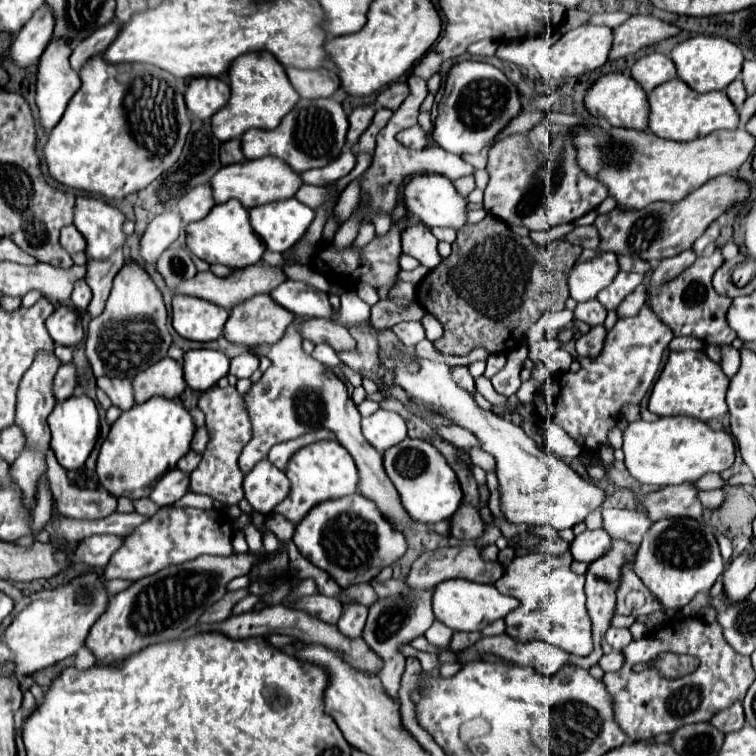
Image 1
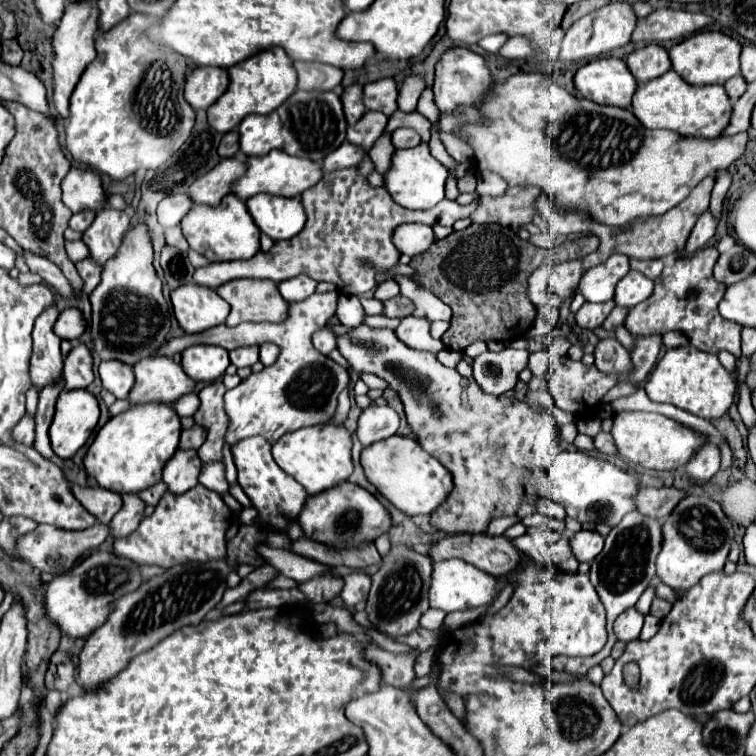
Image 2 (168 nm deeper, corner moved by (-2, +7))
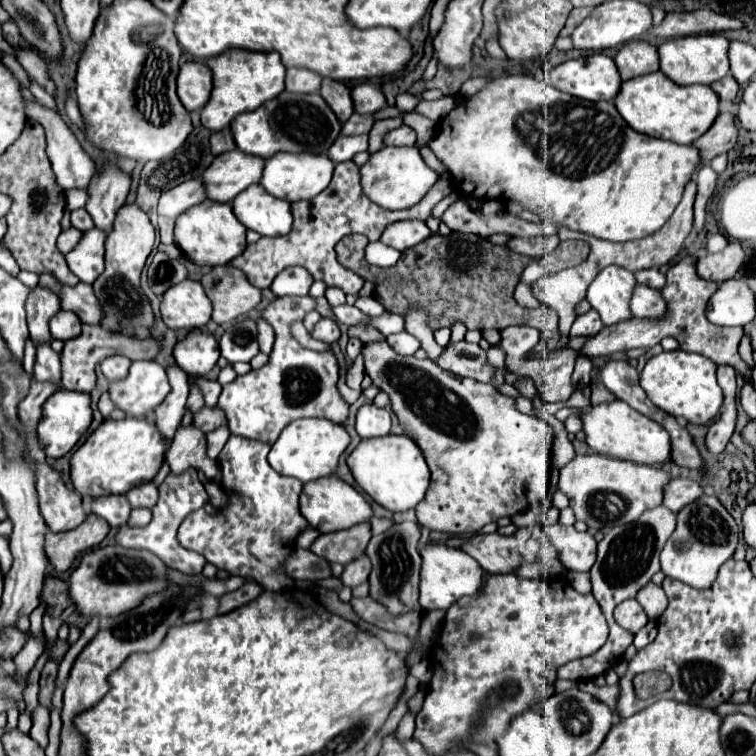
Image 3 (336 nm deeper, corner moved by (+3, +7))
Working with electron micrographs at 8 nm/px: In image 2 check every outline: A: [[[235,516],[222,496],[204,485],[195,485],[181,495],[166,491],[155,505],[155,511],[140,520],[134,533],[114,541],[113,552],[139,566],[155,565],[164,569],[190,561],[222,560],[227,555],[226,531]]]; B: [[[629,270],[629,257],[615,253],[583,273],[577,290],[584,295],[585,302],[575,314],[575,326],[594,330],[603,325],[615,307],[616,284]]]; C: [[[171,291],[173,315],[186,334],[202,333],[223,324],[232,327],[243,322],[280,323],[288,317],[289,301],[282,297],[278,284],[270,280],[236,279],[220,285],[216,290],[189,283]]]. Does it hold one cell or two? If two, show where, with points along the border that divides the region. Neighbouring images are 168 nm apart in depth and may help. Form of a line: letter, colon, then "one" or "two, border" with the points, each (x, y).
A: one
B: two, border (612, 300), (608, 299), (601, 302), (585, 301)
C: two, border (215, 290), (229, 306), (225, 323)

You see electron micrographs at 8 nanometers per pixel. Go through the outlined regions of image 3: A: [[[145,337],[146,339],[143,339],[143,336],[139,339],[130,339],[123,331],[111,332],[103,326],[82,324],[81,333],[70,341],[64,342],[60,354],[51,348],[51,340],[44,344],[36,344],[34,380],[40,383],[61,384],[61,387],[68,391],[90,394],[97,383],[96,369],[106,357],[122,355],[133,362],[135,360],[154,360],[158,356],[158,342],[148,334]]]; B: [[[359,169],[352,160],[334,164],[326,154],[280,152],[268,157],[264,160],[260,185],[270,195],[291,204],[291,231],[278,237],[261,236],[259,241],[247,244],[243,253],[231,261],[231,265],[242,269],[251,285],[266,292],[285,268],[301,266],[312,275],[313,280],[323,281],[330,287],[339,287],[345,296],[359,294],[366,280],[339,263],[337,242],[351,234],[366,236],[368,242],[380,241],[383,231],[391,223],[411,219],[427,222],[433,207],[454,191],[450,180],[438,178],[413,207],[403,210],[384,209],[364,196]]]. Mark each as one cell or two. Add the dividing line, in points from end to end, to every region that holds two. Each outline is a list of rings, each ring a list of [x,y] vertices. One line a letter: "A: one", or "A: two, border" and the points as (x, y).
A: two, border (60, 354), (61, 369), (61, 383)
B: two, border (336, 164), (332, 177), (325, 188), (312, 198), (289, 203)

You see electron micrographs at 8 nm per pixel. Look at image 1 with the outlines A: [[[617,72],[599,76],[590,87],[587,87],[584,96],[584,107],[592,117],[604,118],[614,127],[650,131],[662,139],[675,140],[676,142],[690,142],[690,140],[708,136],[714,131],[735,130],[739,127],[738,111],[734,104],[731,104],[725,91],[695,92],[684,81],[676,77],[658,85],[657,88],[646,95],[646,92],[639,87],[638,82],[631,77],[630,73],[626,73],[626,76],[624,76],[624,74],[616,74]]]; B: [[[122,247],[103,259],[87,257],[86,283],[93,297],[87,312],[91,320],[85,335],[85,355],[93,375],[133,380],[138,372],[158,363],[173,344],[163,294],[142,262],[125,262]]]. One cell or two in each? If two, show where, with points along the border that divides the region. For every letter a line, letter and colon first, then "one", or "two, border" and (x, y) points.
A: two, border (647, 94), (647, 104), (649, 107), (646, 120), (647, 130)
B: two, border (125, 262), (113, 277), (111, 289), (101, 311), (92, 317)

